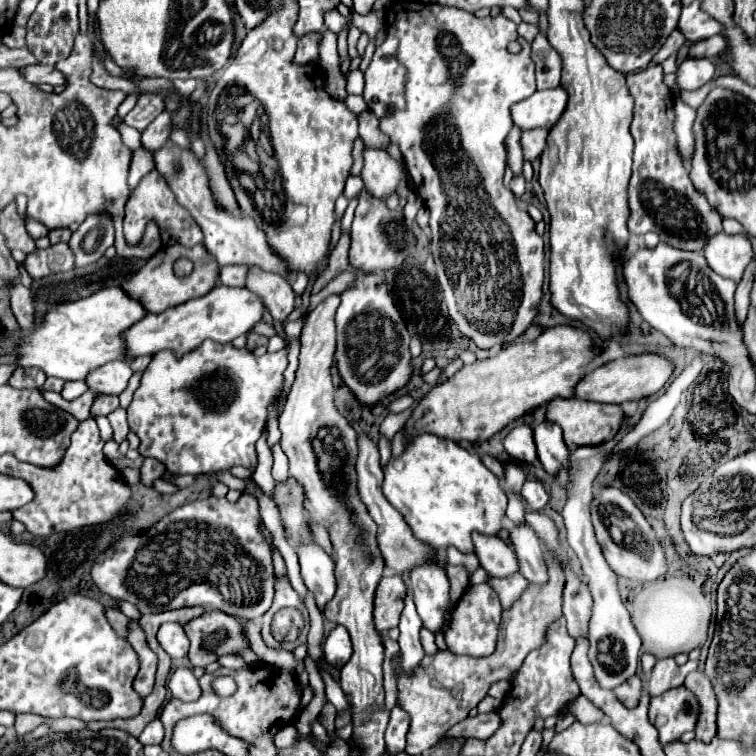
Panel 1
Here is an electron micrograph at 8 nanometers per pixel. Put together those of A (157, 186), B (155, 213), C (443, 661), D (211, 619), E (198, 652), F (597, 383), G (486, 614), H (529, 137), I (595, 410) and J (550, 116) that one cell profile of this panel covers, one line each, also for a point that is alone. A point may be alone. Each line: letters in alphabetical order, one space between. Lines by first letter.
A B
C
D E
F
G
H
I
J

